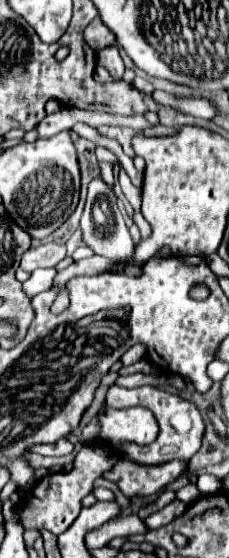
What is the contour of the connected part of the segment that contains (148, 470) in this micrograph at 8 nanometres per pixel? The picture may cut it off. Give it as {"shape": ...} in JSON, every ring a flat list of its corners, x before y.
{"shape":[[121,458,111,470,103,474,103,478,115,482,119,490,129,498,151,496,157,490,161,490,165,484,177,480,187,468,189,468,189,462,183,462,183,460,171,460,161,466,145,466,145,464,137,464,133,460]]}

